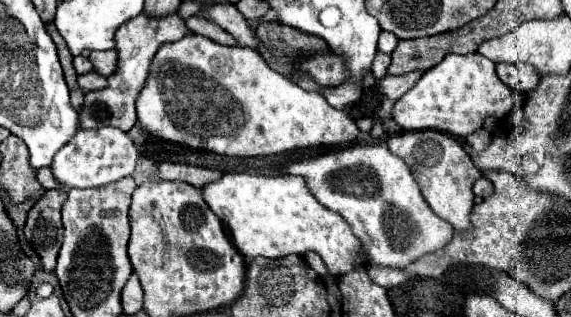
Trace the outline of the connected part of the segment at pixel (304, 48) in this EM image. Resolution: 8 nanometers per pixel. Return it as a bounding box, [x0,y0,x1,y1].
[256,22,328,76]

